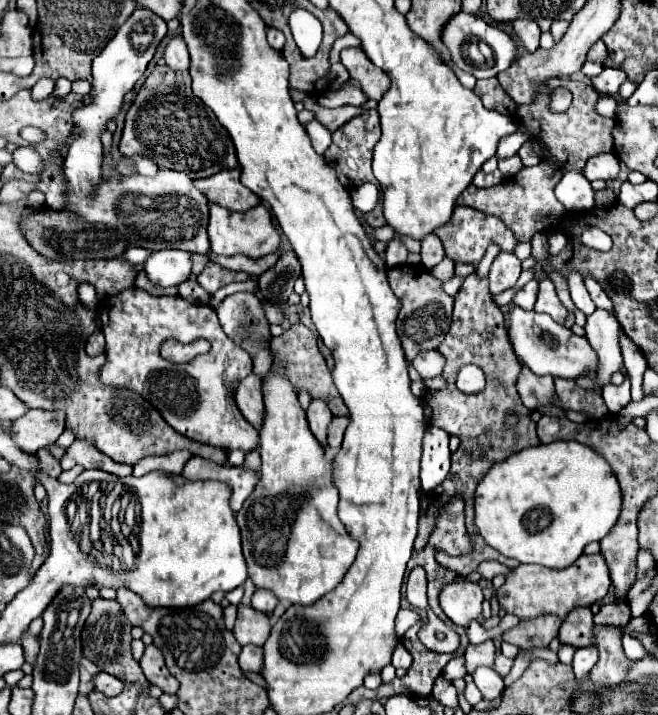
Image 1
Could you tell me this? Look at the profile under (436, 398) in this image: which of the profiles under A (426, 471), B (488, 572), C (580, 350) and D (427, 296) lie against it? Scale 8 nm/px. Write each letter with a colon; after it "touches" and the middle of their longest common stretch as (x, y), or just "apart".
A: touches (449, 471)
B: touches (494, 559)
C: touches (508, 338)
D: touches (450, 326)

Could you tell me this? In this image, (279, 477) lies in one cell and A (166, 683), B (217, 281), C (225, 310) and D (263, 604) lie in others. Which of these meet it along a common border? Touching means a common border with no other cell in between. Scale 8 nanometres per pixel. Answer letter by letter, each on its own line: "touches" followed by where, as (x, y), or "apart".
A: apart
B: apart
C: touches (270, 372)
D: touches (271, 592)

